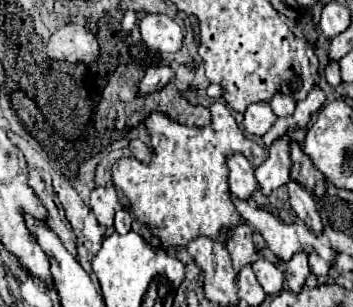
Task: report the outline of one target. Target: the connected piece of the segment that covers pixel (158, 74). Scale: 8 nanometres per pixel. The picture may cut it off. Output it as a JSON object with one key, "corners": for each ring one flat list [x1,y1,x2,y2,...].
{"corners":[[154,66,154,68,148,68,142,82,138,84,138,94,150,94,150,92,156,92,160,88,164,88,170,80,172,80,174,72,170,66]]}

